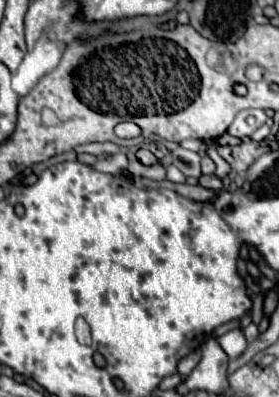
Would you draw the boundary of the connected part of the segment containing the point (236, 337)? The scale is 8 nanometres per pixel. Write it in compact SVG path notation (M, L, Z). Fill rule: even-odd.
M233 329L233 331L225 333L225 335L221 335L219 341L221 341L221 349L223 349L231 359L239 357L239 355L245 351L245 347L247 347L247 341L245 341L245 337L243 337L243 331L239 331L239 329Z

